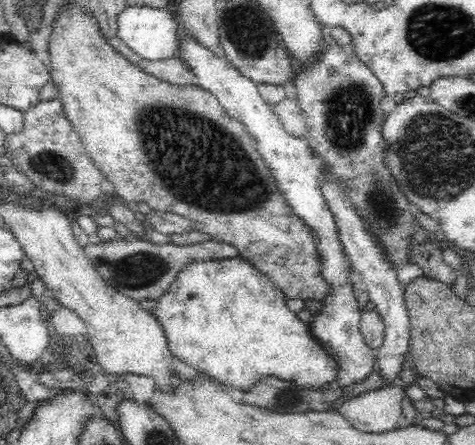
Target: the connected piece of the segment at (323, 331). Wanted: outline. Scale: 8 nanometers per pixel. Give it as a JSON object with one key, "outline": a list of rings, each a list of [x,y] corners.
{"outline":[[[182,28],[179,40],[178,57],[192,71],[196,78],[196,86],[214,95],[230,117],[241,121],[246,126],[257,143],[258,152],[266,163],[267,169],[270,169],[272,177],[276,179],[276,185],[286,203],[295,215],[307,224],[311,235],[315,237],[321,260],[322,277],[328,285],[328,295],[324,301],[324,309],[318,315],[313,315],[312,323],[308,323],[312,327],[311,335],[316,337],[322,349],[325,349],[338,364],[339,373],[336,374],[338,385],[346,387],[352,383],[360,383],[362,379],[368,377],[372,367],[376,367],[374,365],[376,355],[372,355],[359,329],[361,313],[350,284],[351,266],[345,259],[333,213],[330,212],[325,194],[321,190],[320,163],[317,163],[313,157],[304,138],[294,138],[286,133],[271,106],[262,100],[256,84],[243,77],[224,58],[216,56],[212,49],[198,43],[194,37],[188,36]]]}

